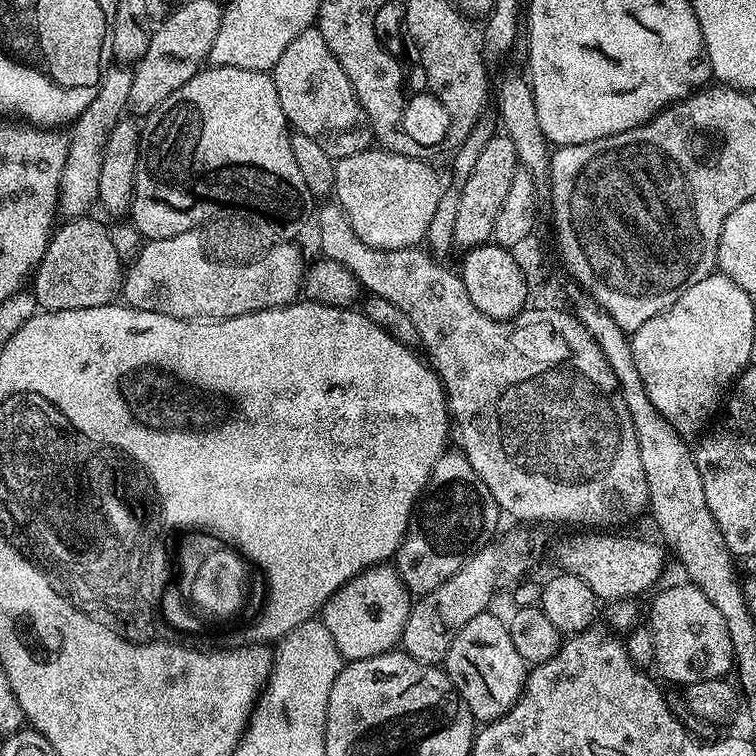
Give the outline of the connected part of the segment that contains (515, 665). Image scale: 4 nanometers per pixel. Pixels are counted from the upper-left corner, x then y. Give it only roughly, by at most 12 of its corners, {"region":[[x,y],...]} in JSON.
{"region":[[470,618],[442,661],[480,722],[524,693],[507,623]]}

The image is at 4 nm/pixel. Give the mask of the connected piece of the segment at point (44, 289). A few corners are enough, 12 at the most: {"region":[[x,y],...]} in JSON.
{"region":[[93,218],[57,227],[30,288],[46,312],[113,303],[122,265]]}

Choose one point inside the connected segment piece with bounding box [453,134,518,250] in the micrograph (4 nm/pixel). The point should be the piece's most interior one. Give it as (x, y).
(482, 195)

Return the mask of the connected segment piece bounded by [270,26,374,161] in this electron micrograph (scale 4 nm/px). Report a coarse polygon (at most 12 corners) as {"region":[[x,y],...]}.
{"region":[[319,28],[270,75],[296,132],[335,161],[368,151],[373,125]]}

